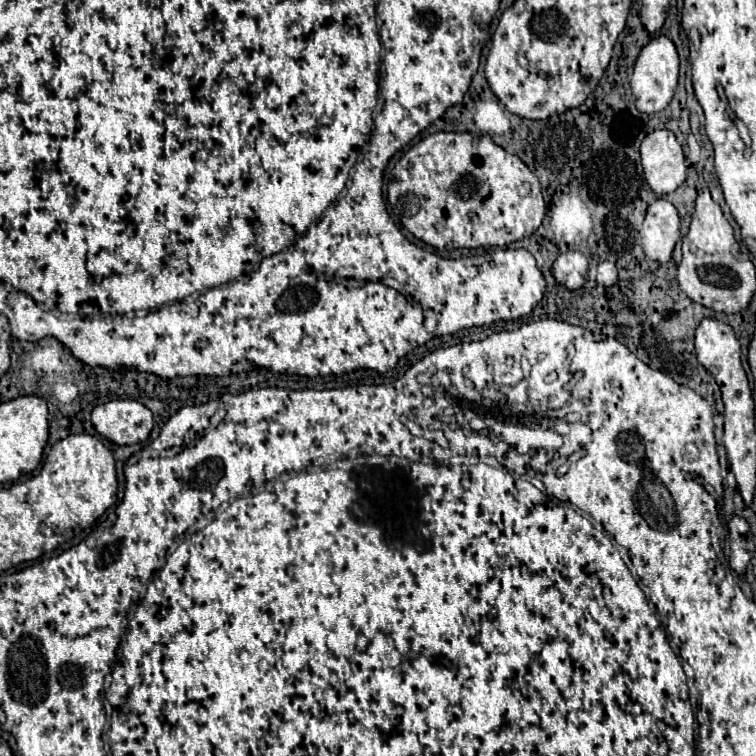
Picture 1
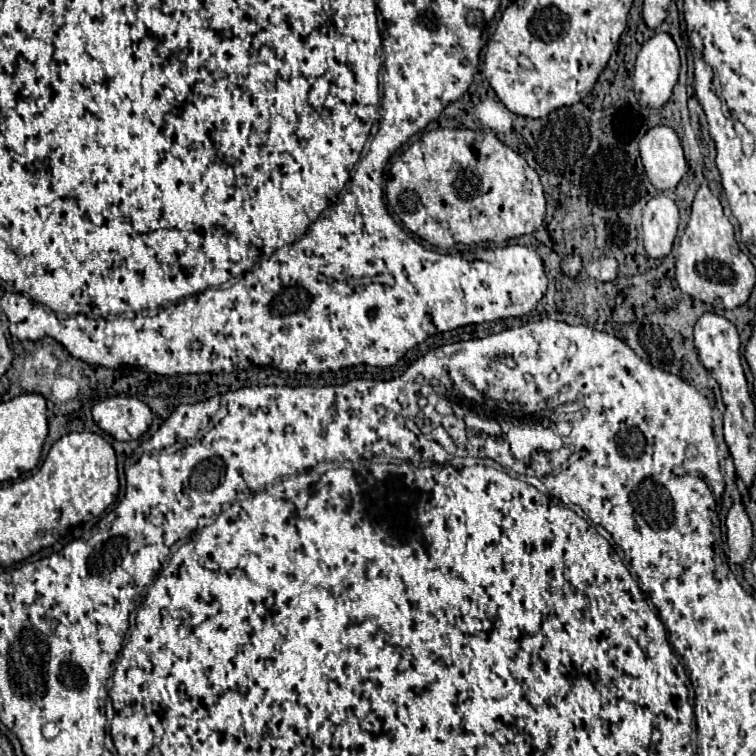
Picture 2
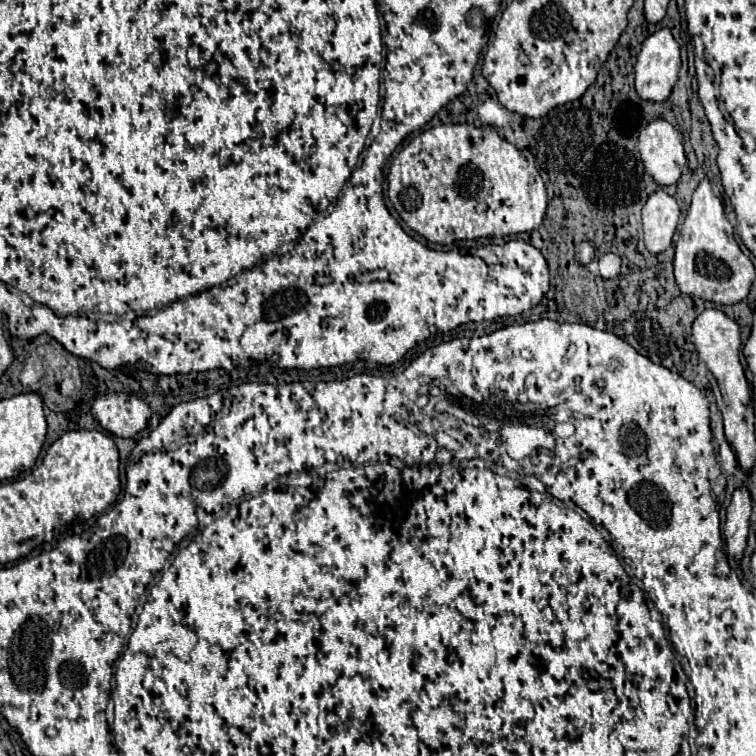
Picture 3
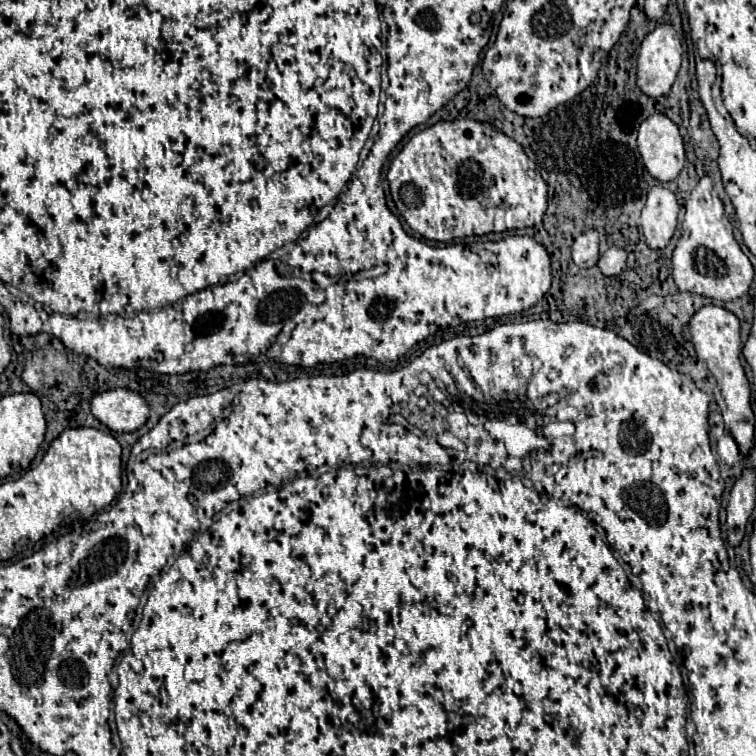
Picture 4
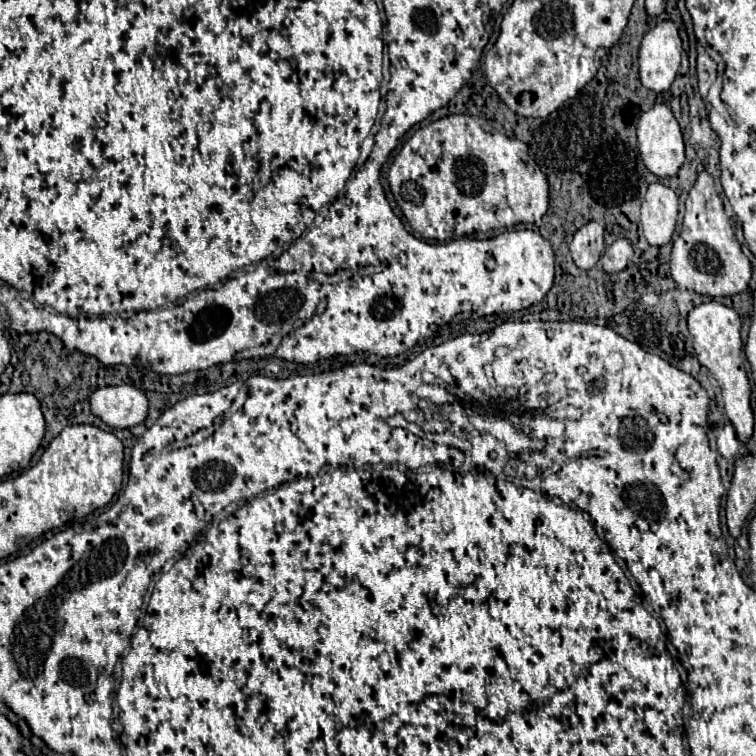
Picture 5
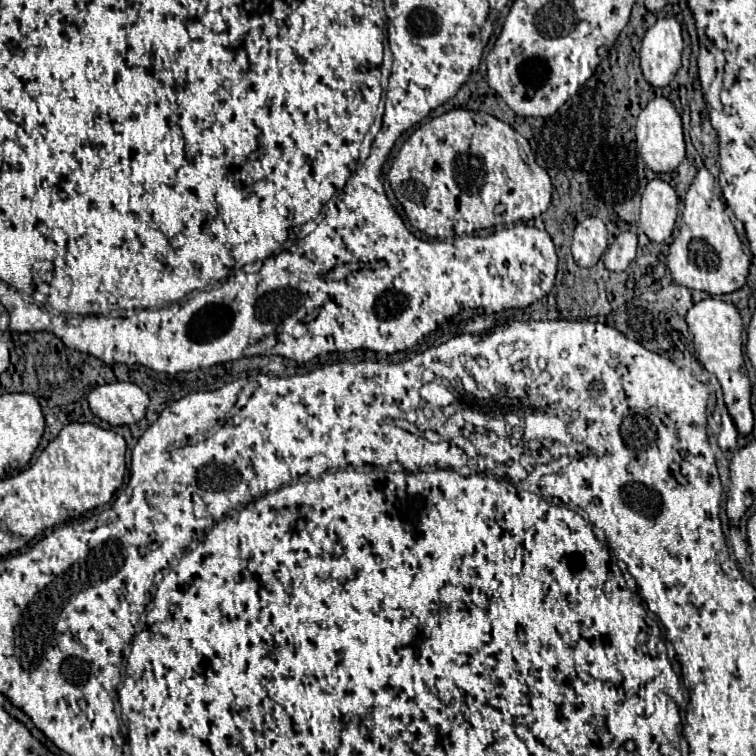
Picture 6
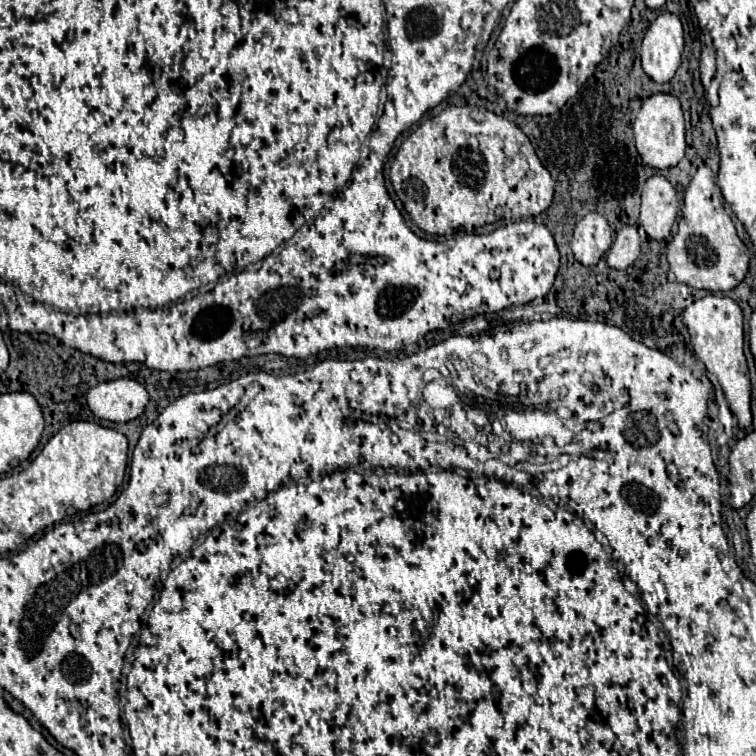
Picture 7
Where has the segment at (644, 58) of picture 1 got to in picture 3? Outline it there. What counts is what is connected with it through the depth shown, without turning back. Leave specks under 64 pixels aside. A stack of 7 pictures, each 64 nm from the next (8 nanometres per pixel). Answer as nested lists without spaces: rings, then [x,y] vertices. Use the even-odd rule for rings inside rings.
[[[660,28],[642,42],[634,72],[640,98],[660,102],[670,96],[680,72],[680,46],[670,28]]]

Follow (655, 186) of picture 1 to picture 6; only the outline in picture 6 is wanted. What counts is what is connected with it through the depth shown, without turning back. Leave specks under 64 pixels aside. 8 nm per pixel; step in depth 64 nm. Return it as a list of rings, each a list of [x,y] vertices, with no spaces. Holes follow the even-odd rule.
[[[658,96],[648,102],[648,106],[640,112],[636,122],[636,146],[650,170],[656,174],[660,172],[672,172],[678,168],[678,164],[684,160],[684,134],[682,134],[682,118],[676,112],[676,106],[672,100]]]

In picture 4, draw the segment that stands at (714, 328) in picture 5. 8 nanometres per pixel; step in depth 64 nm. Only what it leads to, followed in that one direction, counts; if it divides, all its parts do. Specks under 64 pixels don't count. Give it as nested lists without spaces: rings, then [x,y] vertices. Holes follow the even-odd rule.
[[[706,304],[690,318],[688,326],[690,326],[690,334],[692,334],[692,344],[696,348],[696,356],[706,362],[708,370],[712,372],[712,376],[716,378],[716,382],[722,390],[722,396],[726,402],[726,410],[722,412],[726,430],[734,436],[740,452],[748,454],[752,448],[752,436],[754,436],[754,414],[752,414],[752,406],[750,406],[752,390],[750,390],[744,366],[740,362],[740,352],[742,352],[740,320],[736,318],[736,314],[732,314],[730,310],[726,310],[722,306]]]

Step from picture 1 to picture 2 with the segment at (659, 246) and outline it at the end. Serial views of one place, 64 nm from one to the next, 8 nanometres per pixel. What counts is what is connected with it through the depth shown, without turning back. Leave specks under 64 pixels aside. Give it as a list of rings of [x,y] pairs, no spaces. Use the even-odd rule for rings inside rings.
[[[658,192],[646,206],[642,218],[644,248],[652,258],[664,258],[670,254],[678,232],[678,206],[664,192]]]

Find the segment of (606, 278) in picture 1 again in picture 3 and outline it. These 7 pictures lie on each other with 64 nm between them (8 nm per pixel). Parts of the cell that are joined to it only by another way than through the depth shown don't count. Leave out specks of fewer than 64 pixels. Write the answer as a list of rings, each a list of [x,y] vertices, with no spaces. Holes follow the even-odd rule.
[[[608,252],[608,254],[602,254],[600,260],[600,276],[602,278],[616,278],[620,274],[620,264],[622,264],[622,258],[614,252]]]

